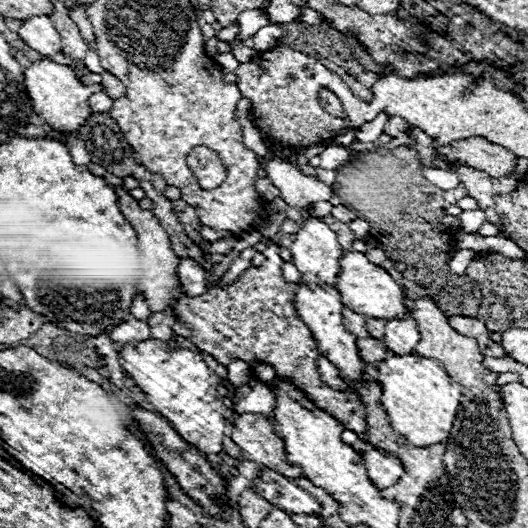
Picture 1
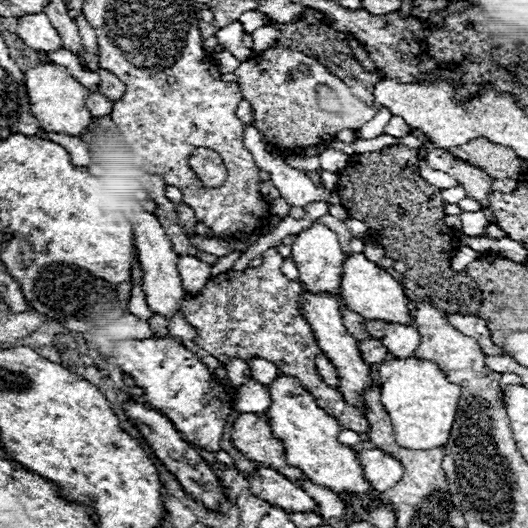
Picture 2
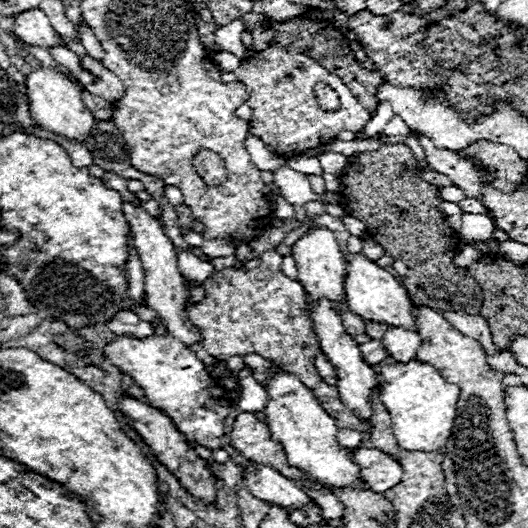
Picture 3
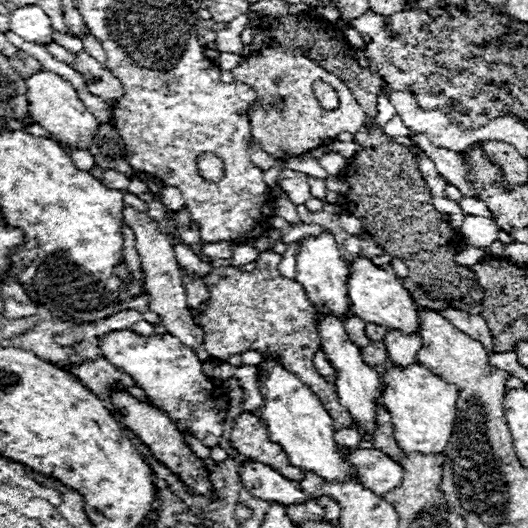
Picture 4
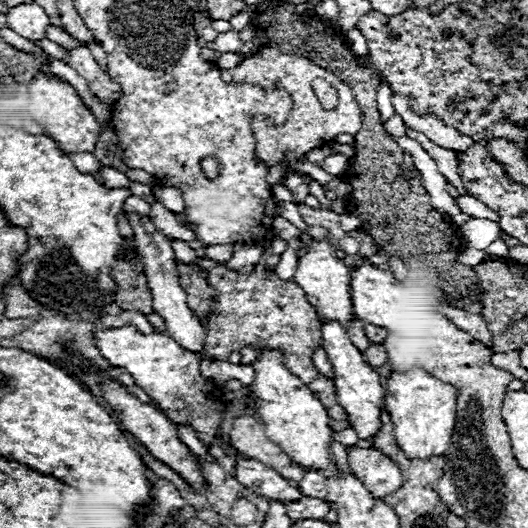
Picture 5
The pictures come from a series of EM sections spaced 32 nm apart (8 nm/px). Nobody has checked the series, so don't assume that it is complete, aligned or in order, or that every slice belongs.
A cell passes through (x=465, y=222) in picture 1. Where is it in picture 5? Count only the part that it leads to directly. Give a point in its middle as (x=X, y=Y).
(x=479, y=233)

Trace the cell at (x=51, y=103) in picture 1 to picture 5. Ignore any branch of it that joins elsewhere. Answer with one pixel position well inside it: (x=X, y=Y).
(x=56, y=106)

